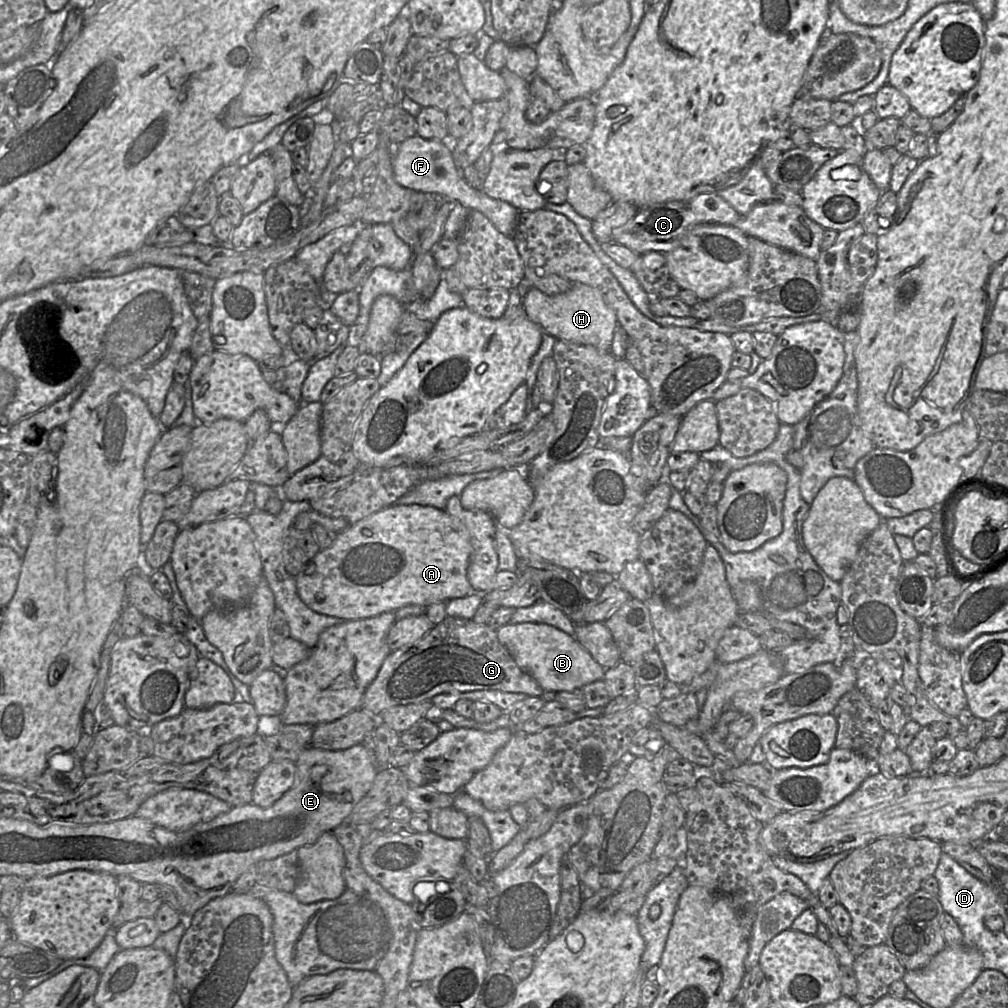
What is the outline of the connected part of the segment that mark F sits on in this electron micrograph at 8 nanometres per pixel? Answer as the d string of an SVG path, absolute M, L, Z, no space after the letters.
M414 135L397 146L396 155L392 159L392 169L395 181L402 187L459 203L469 211L479 211L499 232L506 236L514 235L520 211L505 201L491 198L483 189L468 185L454 162L449 141L428 140Z

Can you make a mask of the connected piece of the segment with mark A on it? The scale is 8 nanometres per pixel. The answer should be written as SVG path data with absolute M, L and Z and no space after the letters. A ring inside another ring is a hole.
M394 504L361 519L355 524L349 525L343 531L337 533L332 545L326 549L320 549L319 552L302 568L300 573L295 576L297 593L303 603L311 610L327 616L341 618L343 620L372 618L385 612L396 611L407 605L421 605L428 607L434 603L447 602L455 598L463 598L476 592L467 578L470 553L471 543L469 532L456 517L453 517L444 510L433 506ZM363 529L370 530L371 536L363 535Z

